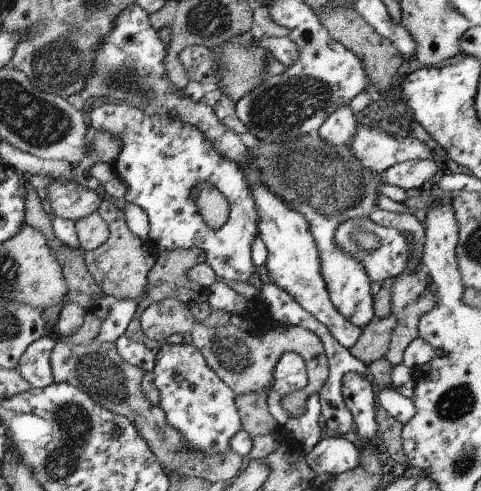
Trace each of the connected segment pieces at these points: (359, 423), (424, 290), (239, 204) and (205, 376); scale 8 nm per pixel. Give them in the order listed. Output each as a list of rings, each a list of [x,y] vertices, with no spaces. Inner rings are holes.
[[[348,372],[344,375],[341,391],[356,424],[358,438],[368,444],[368,440],[372,440],[378,432],[374,384],[362,374]]]
[[[424,268],[409,269],[409,271],[398,276],[391,287],[391,314],[396,316],[398,324],[392,332],[388,351],[383,360],[387,360],[392,366],[403,362],[403,354],[414,338],[419,336],[420,318],[430,312],[438,302],[438,292],[436,291],[434,281]]]
[[[99,102],[89,106],[91,124],[97,132],[110,132],[120,138],[122,148],[113,168],[117,177],[126,182],[126,196],[123,201],[136,204],[146,212],[149,220],[150,234],[147,242],[158,251],[170,251],[198,248],[205,252],[208,266],[216,276],[226,282],[248,282],[256,267],[252,263],[252,242],[258,236],[258,210],[254,206],[254,198],[250,194],[250,182],[246,178],[244,166],[228,160],[226,156],[214,150],[214,144],[192,124],[182,124],[180,120],[172,120],[168,116],[148,116],[146,112],[132,108],[125,102]],[[200,182],[210,182],[226,197],[230,210],[227,222],[218,230],[212,230],[204,223],[194,200],[191,189]]]
[[[171,342],[162,345],[155,353],[152,374],[160,394],[158,406],[164,410],[168,424],[182,434],[188,446],[202,452],[204,456],[226,450],[234,451],[244,458],[250,454],[253,438],[241,428],[240,415],[235,405],[236,395],[208,366],[196,346]]]

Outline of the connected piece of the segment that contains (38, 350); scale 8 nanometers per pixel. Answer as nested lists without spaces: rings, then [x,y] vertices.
[[[45,334],[36,342],[32,342],[21,356],[17,366],[20,368],[20,376],[30,382],[32,387],[46,388],[53,383],[50,354],[56,343]]]

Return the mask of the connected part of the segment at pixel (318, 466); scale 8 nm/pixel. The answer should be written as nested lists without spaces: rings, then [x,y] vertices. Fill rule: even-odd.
[[[343,436],[320,439],[318,444],[305,455],[305,463],[316,475],[338,475],[354,470],[360,464],[360,452]]]

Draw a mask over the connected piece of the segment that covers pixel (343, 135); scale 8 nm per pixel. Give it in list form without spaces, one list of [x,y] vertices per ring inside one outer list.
[[[350,103],[338,106],[326,122],[319,128],[319,135],[326,144],[334,146],[350,146],[356,136],[359,116],[355,116]]]

